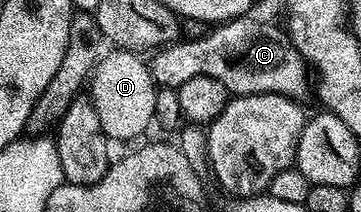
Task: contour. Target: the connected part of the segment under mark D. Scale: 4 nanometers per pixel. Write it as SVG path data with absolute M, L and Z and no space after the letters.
M113 49L110 52L110 55L109 52L102 54L101 62L97 64L91 76L91 87L93 83L91 98L95 105L95 113L99 113L99 125L103 125L103 133L110 140L137 139L149 126L154 126L155 97L159 88L153 82L148 62L140 54L124 49Z

